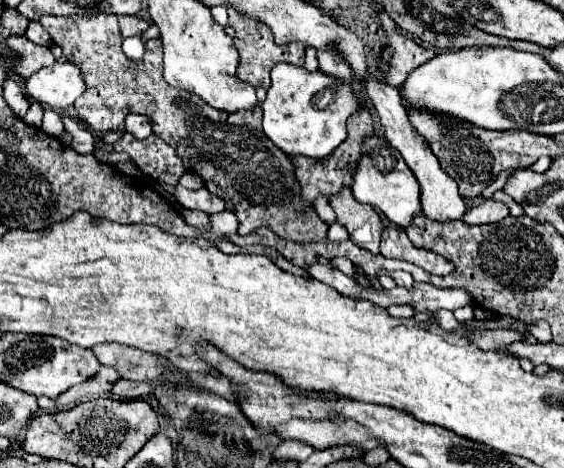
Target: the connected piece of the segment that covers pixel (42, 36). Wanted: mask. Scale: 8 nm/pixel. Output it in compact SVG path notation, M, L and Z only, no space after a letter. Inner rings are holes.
M30 22L30 24L28 24L26 38L32 40L32 42L36 42L36 44L42 44L42 46L50 46L50 44L52 44L48 32L42 28L40 22Z

